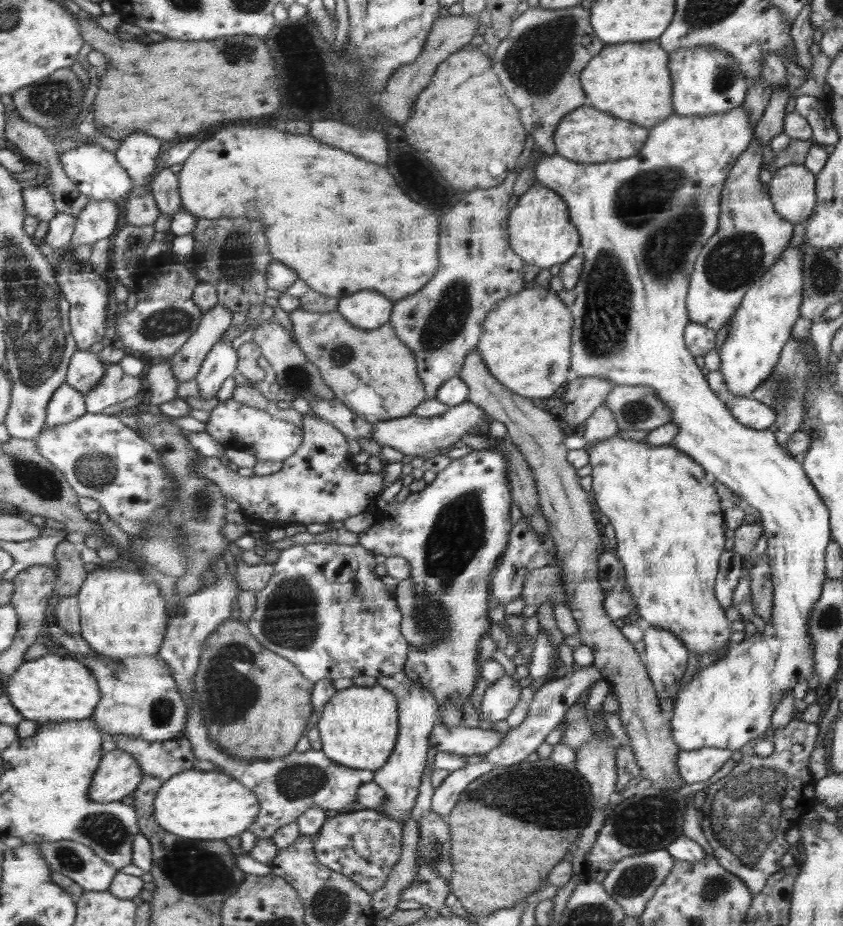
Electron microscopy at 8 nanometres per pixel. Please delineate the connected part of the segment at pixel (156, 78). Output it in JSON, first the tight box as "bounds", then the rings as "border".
{"bounds":[79,18,280,143],"border":[[[94,18],[79,20],[82,36],[94,49],[102,51],[114,60],[114,70],[110,70],[102,78],[102,90],[98,104],[98,122],[110,126],[110,137],[120,143],[126,141],[130,130],[148,130],[150,134],[158,134],[164,140],[182,141],[182,136],[198,134],[218,122],[240,120],[240,118],[258,118],[264,114],[272,114],[278,110],[280,104],[280,91],[276,82],[276,70],[272,64],[272,54],[268,52],[264,38],[254,35],[234,36],[234,38],[220,38],[214,42],[158,42],[152,46],[140,41],[121,40],[118,34],[104,30],[98,20]]]}

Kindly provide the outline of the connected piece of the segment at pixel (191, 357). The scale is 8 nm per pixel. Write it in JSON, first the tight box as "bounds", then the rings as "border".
{"bounds":[170,302,234,384],"border":[[[220,302],[205,314],[195,337],[170,363],[180,384],[199,376],[210,352],[223,341],[226,332],[234,327],[234,316],[234,311]]]}

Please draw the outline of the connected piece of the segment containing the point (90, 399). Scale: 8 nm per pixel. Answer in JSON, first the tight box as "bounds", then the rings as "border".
{"bounds":[87,363,146,414],"border":[[[118,363],[107,366],[107,374],[103,382],[87,394],[88,413],[101,414],[106,408],[126,402],[130,398],[146,394],[141,375],[130,376]]]}

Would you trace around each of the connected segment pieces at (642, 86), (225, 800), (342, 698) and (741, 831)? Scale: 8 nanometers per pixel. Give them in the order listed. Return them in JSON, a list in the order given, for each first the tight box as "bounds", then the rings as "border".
[{"bounds":[582,41,674,126],"border":[[[654,41],[626,42],[622,46],[606,46],[590,66],[586,66],[586,74],[582,74],[582,86],[586,86],[586,106],[592,106],[596,110],[614,114],[616,118],[638,122],[640,126],[660,125],[664,118],[674,114],[673,106],[673,79],[670,80],[669,52],[660,48],[661,43]]]},{"bounds":[155,769,258,840],"border":[[[190,769],[165,782],[155,800],[155,818],[174,834],[192,840],[220,840],[248,830],[258,817],[258,798],[224,771]]]},{"bounds":[314,684,400,772],"border":[[[378,684],[370,687],[354,685],[350,688],[336,691],[336,694],[324,705],[320,716],[314,722],[319,730],[322,750],[332,762],[358,770],[376,772],[386,765],[390,754],[396,748],[397,736],[400,732],[398,698],[393,691]]]},{"bounds":[699,718,818,898],"border":[[[794,718],[784,727],[778,727],[771,739],[774,742],[772,754],[761,757],[749,754],[747,750],[741,754],[740,760],[725,779],[720,779],[720,782],[712,785],[708,784],[706,798],[699,809],[701,830],[706,841],[714,849],[714,856],[726,870],[738,876],[749,887],[752,898],[760,894],[772,874],[782,871],[779,860],[788,853],[791,846],[786,842],[785,835],[788,830],[799,828],[805,814],[812,811],[816,805],[814,788],[817,780],[808,769],[808,760],[818,740],[818,723]]]}]

